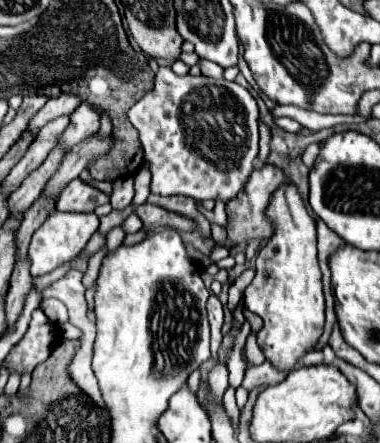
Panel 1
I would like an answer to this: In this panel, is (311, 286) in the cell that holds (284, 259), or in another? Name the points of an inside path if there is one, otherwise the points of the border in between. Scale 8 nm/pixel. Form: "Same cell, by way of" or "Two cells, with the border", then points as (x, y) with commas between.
Same cell, by way of (311, 278)

